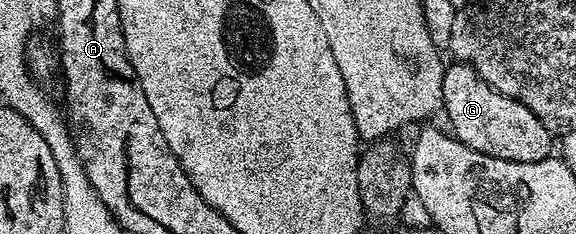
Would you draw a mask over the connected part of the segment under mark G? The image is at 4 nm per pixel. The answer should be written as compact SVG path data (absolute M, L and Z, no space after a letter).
M449 63L445 67L441 86L444 95L442 112L448 115L447 127L451 135L470 146L470 150L478 150L490 158L502 158L510 162L538 162L553 155L553 133L548 132L546 126L542 126L542 122L538 122L538 118L530 114L526 106L522 106L522 102L506 98L506 94L482 82L482 78L478 78L470 65Z

